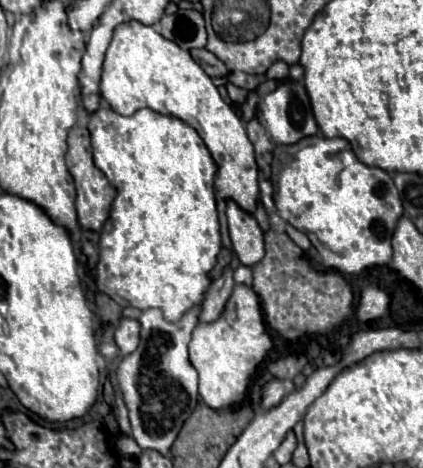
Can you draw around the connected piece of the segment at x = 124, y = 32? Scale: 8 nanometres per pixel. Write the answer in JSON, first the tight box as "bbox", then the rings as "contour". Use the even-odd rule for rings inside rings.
{"bbox":[100,21,258,213],"contour":[[[138,21],[120,23],[106,51],[100,75],[102,99],[120,115],[132,115],[138,109],[152,109],[162,115],[172,115],[186,121],[198,131],[216,163],[218,197],[234,199],[244,211],[254,213],[258,191],[258,167],[254,147],[246,135],[240,117],[224,103],[212,79],[190,57],[188,51],[174,41],[162,37],[148,25]]]}

